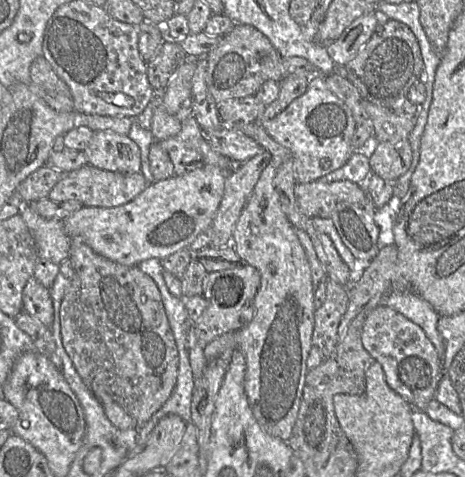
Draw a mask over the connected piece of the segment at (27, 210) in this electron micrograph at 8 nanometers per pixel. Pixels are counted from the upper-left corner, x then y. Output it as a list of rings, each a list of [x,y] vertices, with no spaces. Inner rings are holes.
[[[29,203],[21,208],[19,214],[34,238],[39,260],[60,265],[69,258],[71,238],[65,233],[63,221],[41,217]]]

